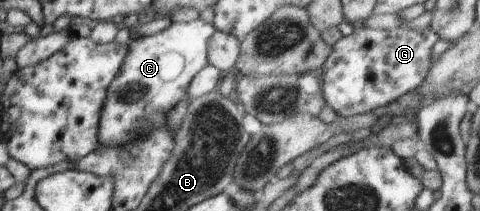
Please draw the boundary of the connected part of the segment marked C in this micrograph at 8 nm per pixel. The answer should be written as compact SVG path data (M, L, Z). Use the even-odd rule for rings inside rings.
M198 18L196 21L172 23L170 27L155 35L143 37L139 41L131 41L121 73L117 73L117 79L113 79L113 85L109 85L105 95L105 109L101 111L103 115L99 125L98 145L103 143L127 145L129 141L137 141L135 137L139 137L139 131L141 135L145 135L151 125L157 127L168 121L169 111L183 99L193 77L208 65L208 43L215 31L213 24Z

